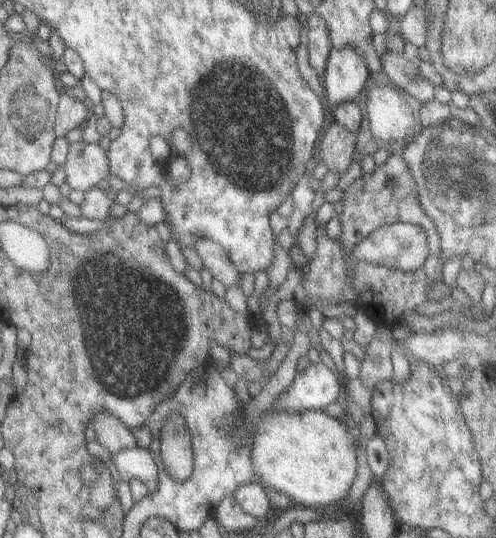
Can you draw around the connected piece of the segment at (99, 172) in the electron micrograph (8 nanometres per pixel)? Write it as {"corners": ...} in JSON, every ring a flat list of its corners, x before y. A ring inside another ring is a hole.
{"corners":[[78,141,69,146,66,160,61,167,70,191,86,192,110,175,104,144,86,144]]}

